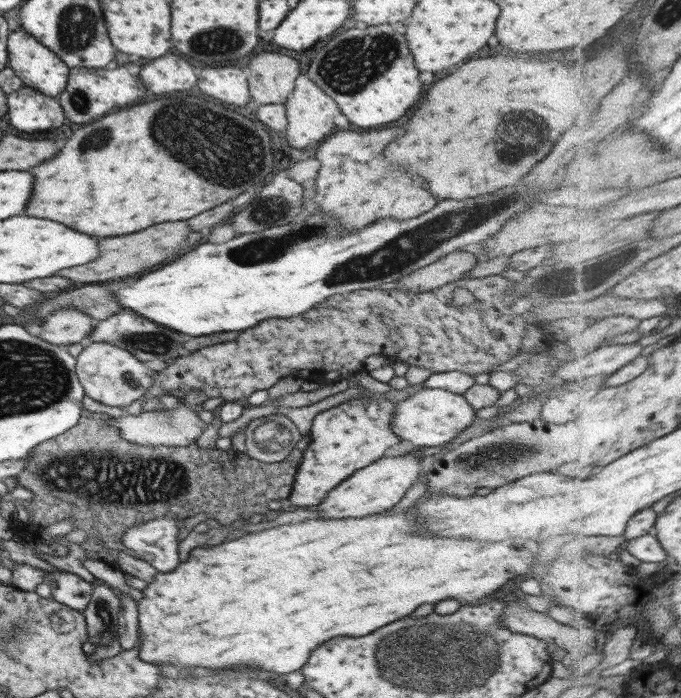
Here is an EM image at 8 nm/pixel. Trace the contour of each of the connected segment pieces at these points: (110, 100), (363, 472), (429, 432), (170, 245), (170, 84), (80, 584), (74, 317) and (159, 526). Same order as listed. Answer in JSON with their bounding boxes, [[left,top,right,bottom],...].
[[55,68,143,124],[313,452,427,520],[388,387,475,449],[57,222,191,282],[139,54,197,94],[41,570,93,611],[37,308,95,346],[118,518,183,573]]

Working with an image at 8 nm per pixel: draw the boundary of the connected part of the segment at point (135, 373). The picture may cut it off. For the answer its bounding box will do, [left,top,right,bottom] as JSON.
[75,342,157,406]

